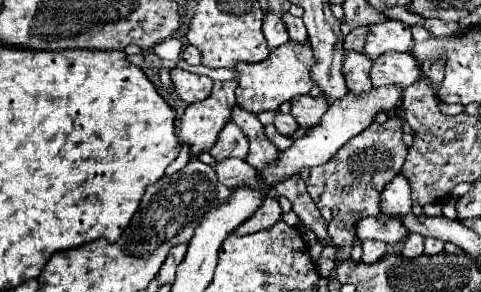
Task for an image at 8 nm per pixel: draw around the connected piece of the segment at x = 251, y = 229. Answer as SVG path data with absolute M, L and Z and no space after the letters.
M268 197L264 201L264 205L256 211L256 215L252 215L252 219L248 219L246 223L242 223L234 235L248 235L248 233L256 233L256 231L264 231L264 229L272 229L278 221L282 221L282 207L278 205L278 201L274 197Z

